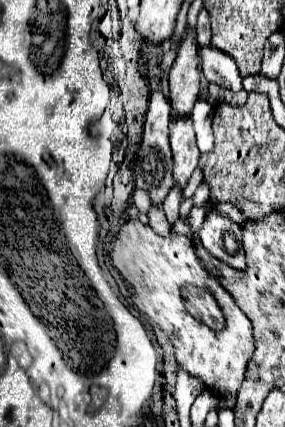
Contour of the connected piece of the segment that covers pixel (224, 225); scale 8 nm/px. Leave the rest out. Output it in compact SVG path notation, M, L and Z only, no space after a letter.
M215 210L209 212L199 230L199 238L201 238L203 246L221 262L225 262L237 270L245 268L241 226L235 224L231 218L223 216Z

